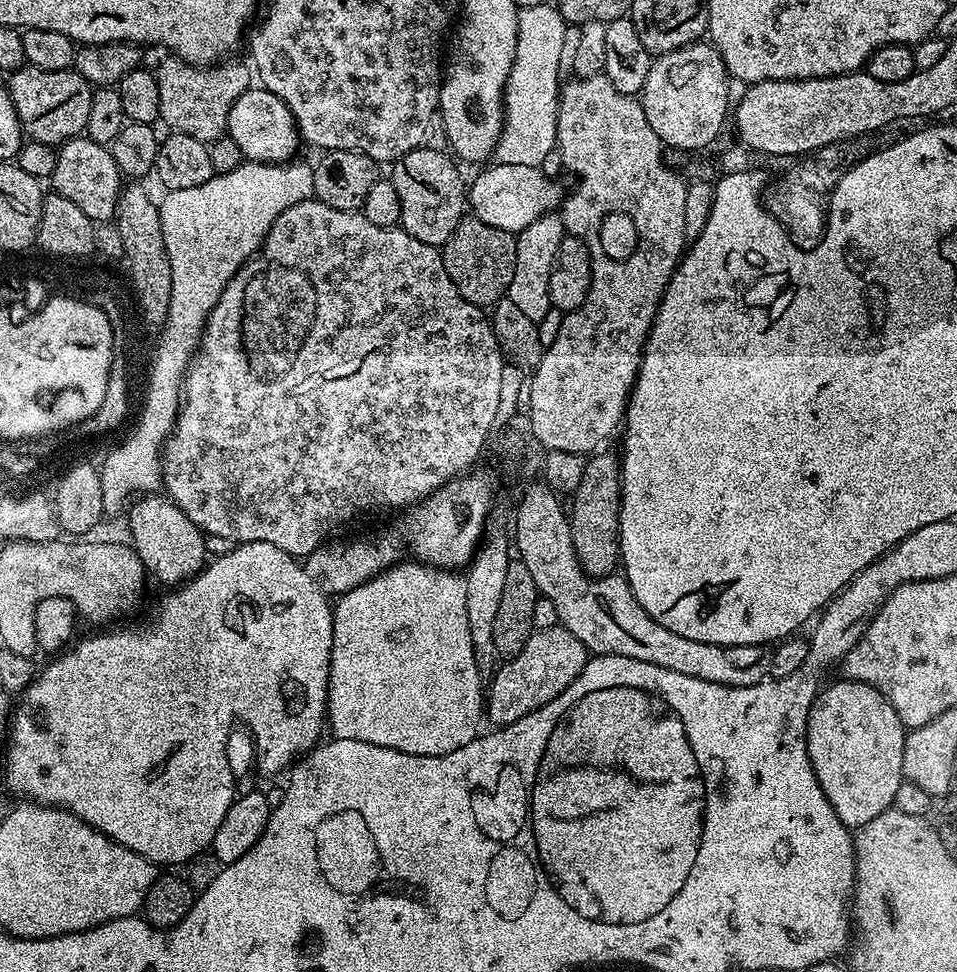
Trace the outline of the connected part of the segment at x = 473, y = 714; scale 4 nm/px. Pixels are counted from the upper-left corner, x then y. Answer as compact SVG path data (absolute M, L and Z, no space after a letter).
M397 562L393 564L391 568L385 568L384 571L380 572L377 576L372 576L369 580L362 582L358 586L354 586L350 591L343 593L343 595L337 599L340 601L337 602L336 609L332 612L332 645L330 645L330 678L328 679L328 715L326 717L326 724L330 732L332 732L331 735L338 740L370 742L374 746L386 746L387 748L393 748L399 752L405 752L406 754L441 756L442 754L450 754L454 750L458 750L476 739L478 733L481 731L480 720L482 724L482 717L486 712L486 684L485 681L480 681L482 669L476 662L476 651L472 645L472 639L470 638L470 622L466 622L466 582L464 581L463 575L456 570L434 568L430 564L421 564L419 562L411 563L412 564L403 564L403 562Z

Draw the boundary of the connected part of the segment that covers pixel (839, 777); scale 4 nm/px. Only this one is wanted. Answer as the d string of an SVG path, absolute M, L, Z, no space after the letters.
M840 678L837 684L821 687L816 701L810 706L810 714L808 715L808 729L806 730L806 746L810 754L810 766L814 766L814 774L818 778L818 786L822 786L822 794L826 794L826 798L830 802L830 806L834 806L834 814L838 814L840 821L848 827L849 830L859 830L866 826L866 822L874 822L874 818L878 818L878 814L888 811L896 802L898 794L898 786L905 783L904 771L902 770L902 746L906 729L904 724L898 718L898 714L894 710L894 706L890 706L890 702L877 688L870 684L863 684L857 680Z

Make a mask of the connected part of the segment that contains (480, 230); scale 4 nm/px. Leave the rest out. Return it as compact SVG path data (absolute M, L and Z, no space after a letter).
M471 214L465 215L460 221L460 225L450 234L450 238L442 245L442 255L446 274L450 274L450 282L466 298L466 302L477 306L495 306L500 300L505 299L508 295L508 287L511 279L514 277L515 270L515 250L517 237L506 230L498 230L498 226L486 226L476 216Z

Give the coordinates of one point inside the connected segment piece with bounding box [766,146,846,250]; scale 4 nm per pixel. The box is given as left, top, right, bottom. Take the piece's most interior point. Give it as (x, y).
(796, 204)

